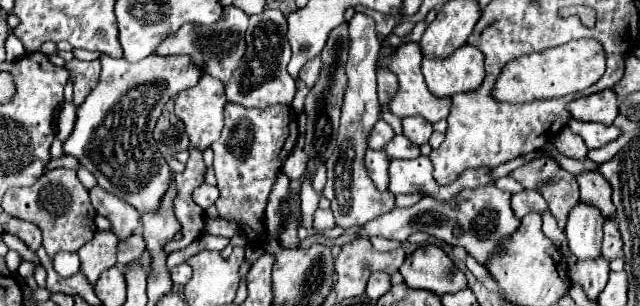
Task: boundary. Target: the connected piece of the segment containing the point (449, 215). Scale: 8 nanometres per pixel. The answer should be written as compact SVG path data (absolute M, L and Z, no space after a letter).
M486 185L478 189L464 189L450 201L438 201L432 197L424 197L410 209L400 209L400 211L390 211L384 213L370 223L366 223L356 235L358 237L386 237L386 239L396 239L396 241L406 241L412 233L424 231L440 241L446 241L450 245L460 245L464 247L470 255L476 257L480 265L484 265L484 259L492 253L498 251L498 243L504 235L510 235L510 231L516 231L520 227L520 219L514 215L510 207L510 197L506 191L500 191L496 185Z

